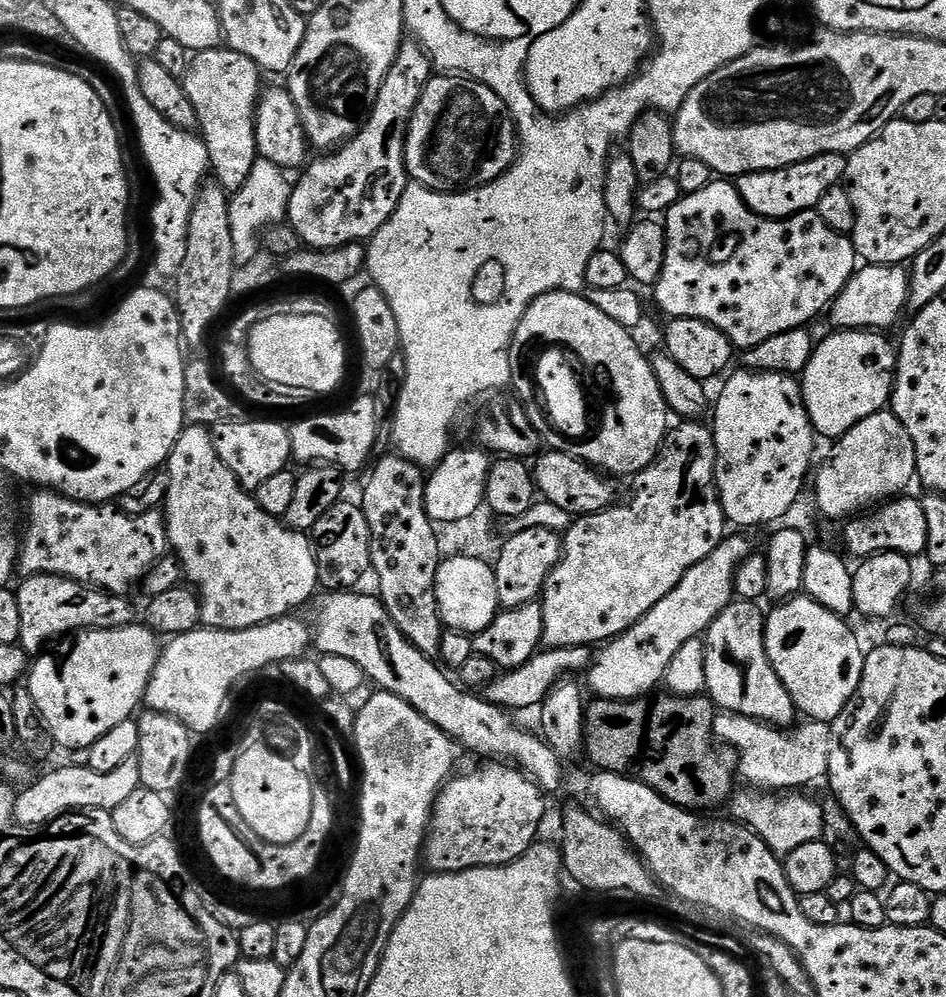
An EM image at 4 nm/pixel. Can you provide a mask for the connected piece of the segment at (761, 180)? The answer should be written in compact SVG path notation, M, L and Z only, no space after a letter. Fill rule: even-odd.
M831 152L806 162L798 162L794 166L786 166L778 170L751 172L745 176L735 177L734 183L738 194L742 194L742 202L754 214L764 216L768 220L787 220L800 212L811 212L826 194L826 190L837 187L844 179L847 159L839 152Z

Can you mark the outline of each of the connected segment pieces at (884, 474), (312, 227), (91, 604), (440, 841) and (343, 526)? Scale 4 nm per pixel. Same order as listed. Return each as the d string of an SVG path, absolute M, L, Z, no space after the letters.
M890 410L875 412L835 441L836 446L816 476L816 502L828 518L855 515L872 505L893 499L915 479L916 451L906 426Z
M420 43L401 44L360 132L331 154L321 155L321 160L313 159L305 176L291 185L286 220L305 249L321 252L367 242L398 210L398 202L410 183L404 157L408 123L433 75L432 59Z
M30 576L23 582L25 584L17 587L15 593L18 610L22 614L19 647L25 653L39 653L47 640L64 636L67 632L76 634L93 628L121 628L133 623L132 608L124 601L127 599L123 595L101 592L77 580L68 580L65 576Z
M484 762L477 772L470 772L466 776L456 774L449 779L448 783L440 789L440 795L436 798L436 804L432 807L432 823L428 825L426 839L424 841L424 851L422 853L422 860L425 865L428 864L433 873L443 874L446 872L465 872L471 868L496 868L500 864L508 864L512 860L517 860L518 857L523 856L529 848L537 843L538 837L536 835L540 832L540 823L544 820L544 800L546 800L545 793L541 792L538 785L529 778L524 772L515 766L509 766L504 762Z
M341 502L335 504L322 518L318 518L316 525L312 527L310 539L316 550L318 562L319 587L329 593L343 592L357 587L356 583L364 576L364 571L369 571L372 563L370 546L370 522L366 522L366 514L359 503L347 504Z

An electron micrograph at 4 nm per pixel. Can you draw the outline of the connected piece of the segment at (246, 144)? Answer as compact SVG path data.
M227 46L193 55L192 65L184 75L184 89L194 102L198 132L206 160L212 163L215 183L230 194L242 190L258 159L256 151L256 106L260 103L261 69L246 54L238 54Z

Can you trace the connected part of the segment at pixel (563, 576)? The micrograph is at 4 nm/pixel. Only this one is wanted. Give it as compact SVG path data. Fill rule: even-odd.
M680 422L677 428L675 425L669 431L656 461L650 466L646 466L646 470L642 470L639 476L635 477L634 484L636 484L637 492L625 504L617 503L613 507L605 508L602 512L573 519L571 526L563 533L564 554L560 557L560 561L554 566L554 570L549 574L548 580L544 584L542 603L540 604L542 618L544 619L543 643L547 647L569 648L579 644L600 646L614 639L614 637L622 635L630 626L637 624L651 608L658 606L658 602L662 602L662 598L666 598L666 594L670 594L670 590L674 590L674 586L678 586L678 582L682 582L686 570L690 570L695 564L702 562L702 558L710 555L724 540L726 517L724 508L720 504L720 495L716 489L716 443L712 437L712 429L707 423Z

